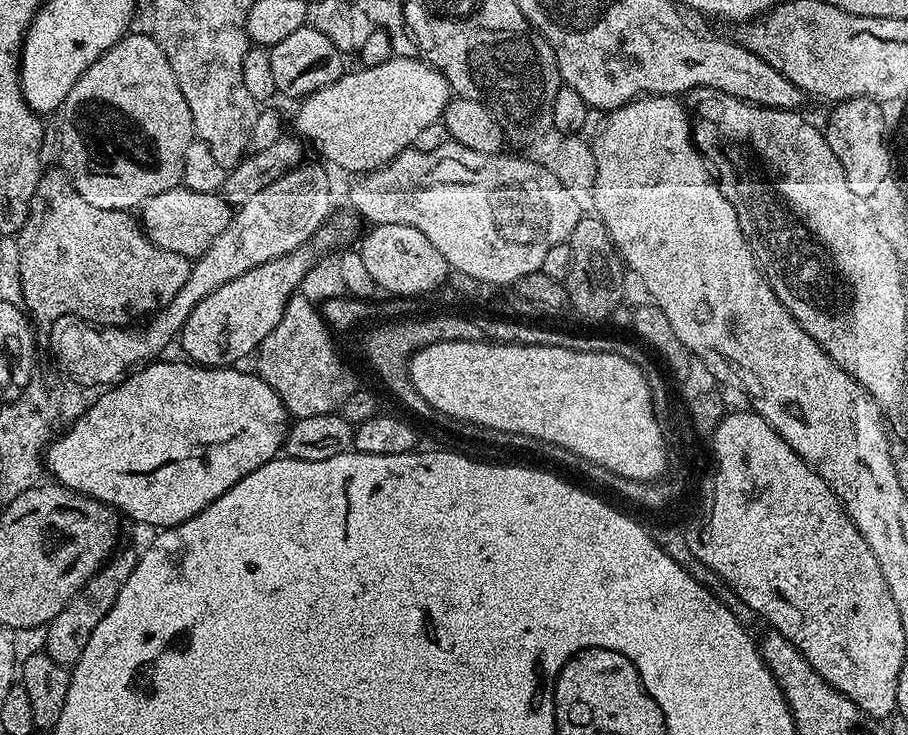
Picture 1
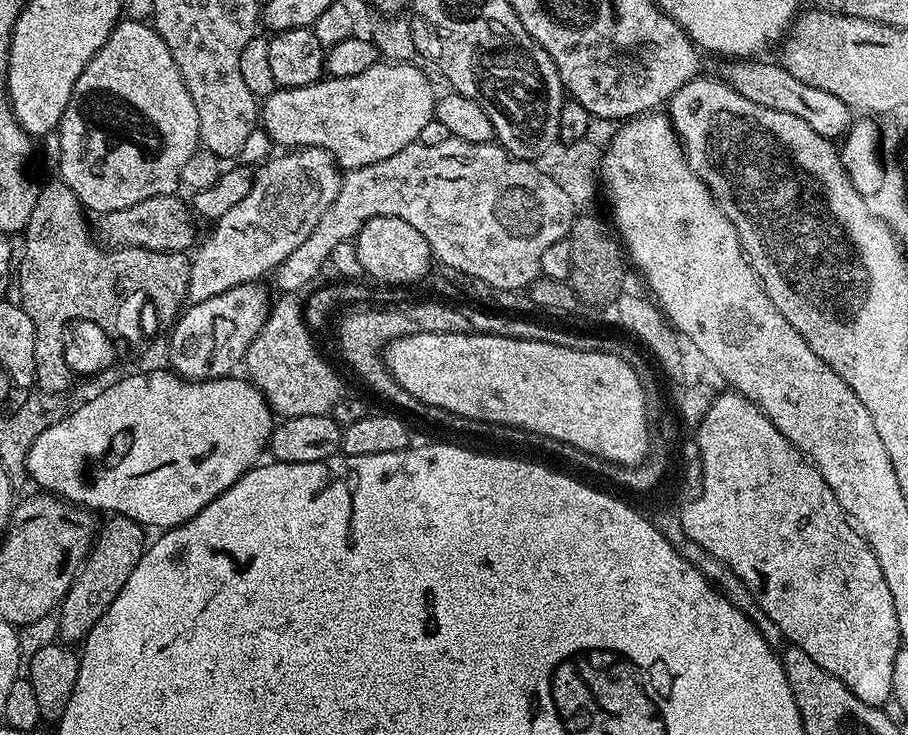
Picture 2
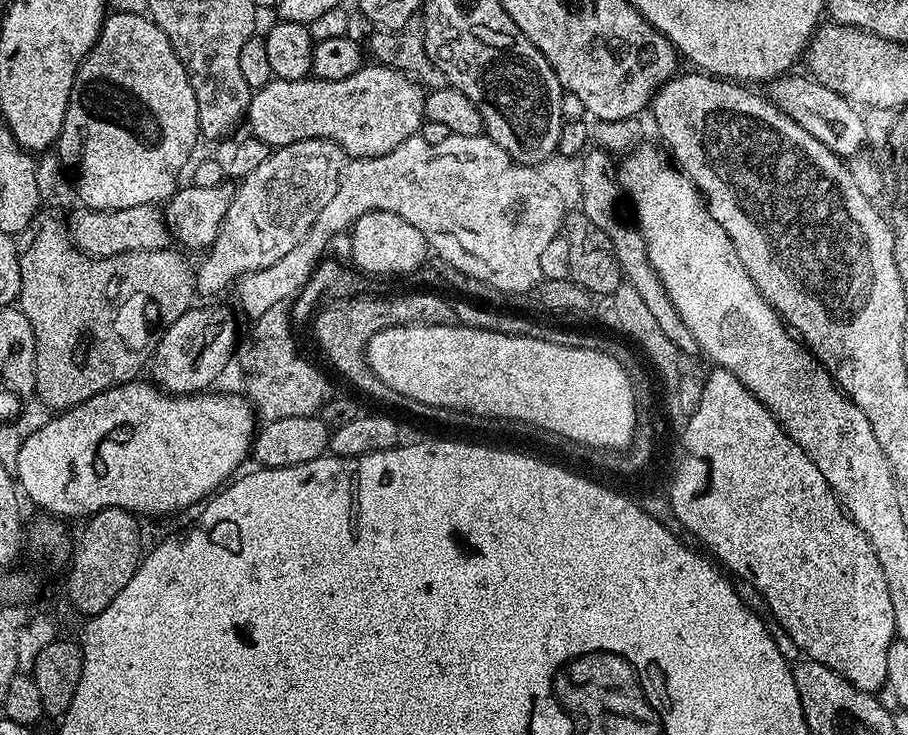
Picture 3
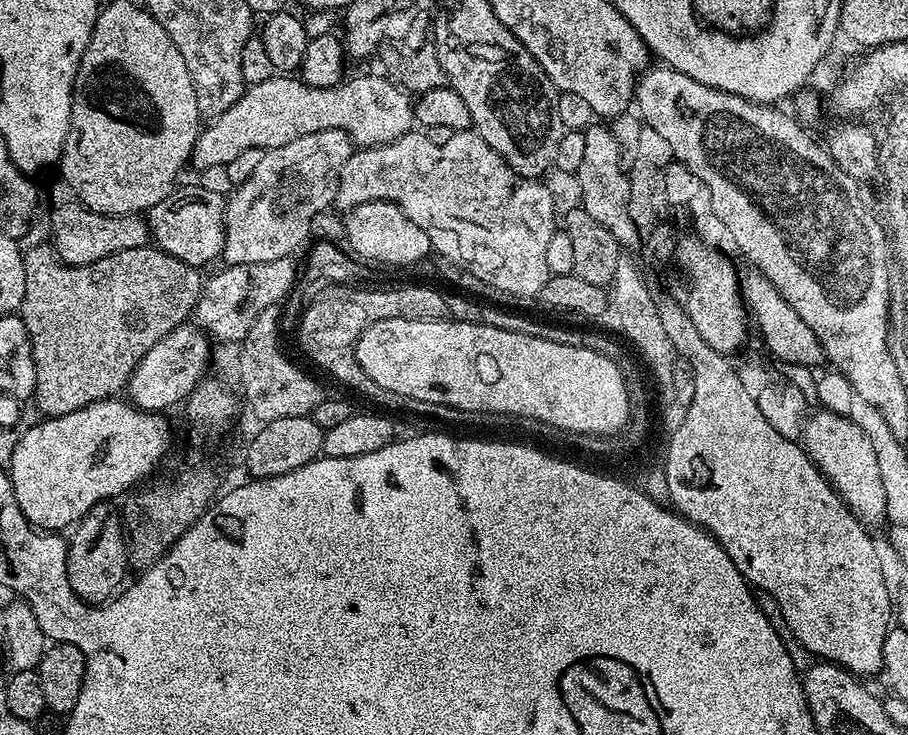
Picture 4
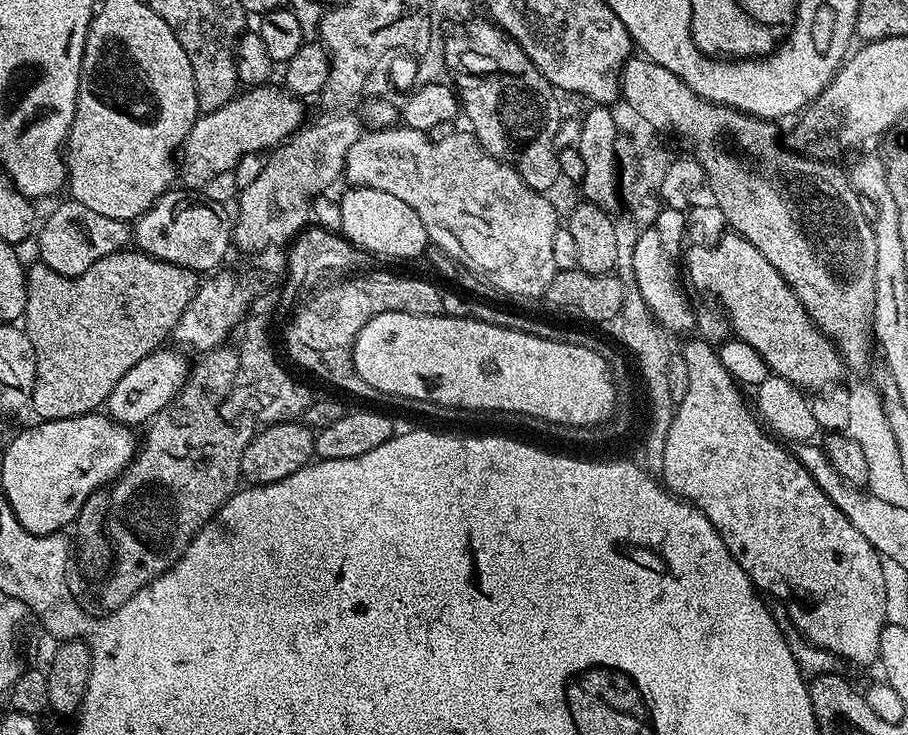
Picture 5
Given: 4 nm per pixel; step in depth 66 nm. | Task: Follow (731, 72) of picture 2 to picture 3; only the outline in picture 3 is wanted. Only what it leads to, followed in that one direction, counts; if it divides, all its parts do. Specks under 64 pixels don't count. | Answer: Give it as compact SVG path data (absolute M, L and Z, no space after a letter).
M785 74L777 76L767 85L766 98L782 114L794 118L806 134L814 134L822 146L826 146L834 155L851 158L863 152L868 143L869 125L864 125L865 113L842 94L822 86L822 82L812 79L811 75L796 76Z

